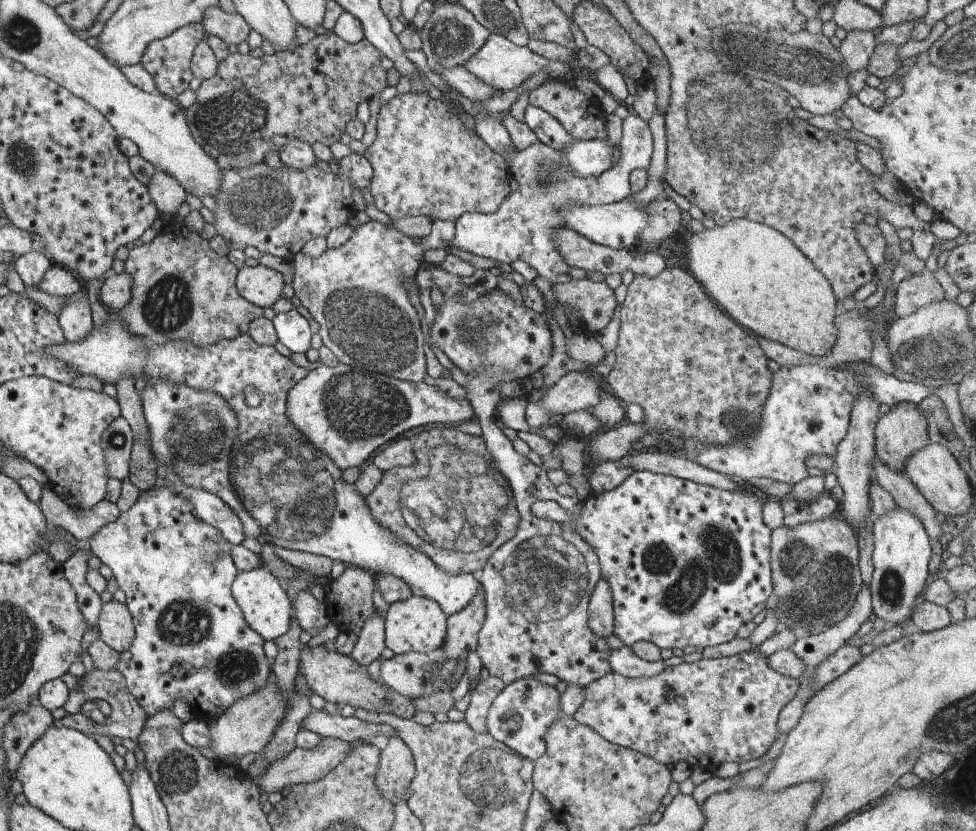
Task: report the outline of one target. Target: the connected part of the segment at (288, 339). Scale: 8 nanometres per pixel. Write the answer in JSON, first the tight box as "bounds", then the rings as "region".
{"bounds":[272,309,313,353],"region":[[[296,309],[276,314],[272,322],[278,341],[291,353],[306,353],[311,348],[313,333],[309,321]]]}

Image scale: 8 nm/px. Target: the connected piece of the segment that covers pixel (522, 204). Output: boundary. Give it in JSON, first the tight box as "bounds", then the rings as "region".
{"bounds":[450,110,653,285],"region":[[[631,110],[630,116],[623,120],[623,134],[619,146],[621,147],[620,161],[613,168],[605,171],[596,178],[578,178],[569,170],[568,162],[560,151],[553,150],[543,143],[532,144],[524,151],[516,154],[506,153],[504,158],[510,162],[512,168],[508,168],[510,177],[519,183],[520,188],[512,191],[502,202],[499,210],[494,213],[468,212],[462,214],[456,223],[456,232],[450,247],[464,250],[480,257],[485,257],[496,262],[506,263],[511,266],[514,262],[522,260],[532,266],[539,276],[550,280],[552,285],[565,284],[572,279],[568,274],[570,266],[562,260],[558,252],[558,244],[554,240],[554,234],[558,228],[564,227],[564,218],[559,215],[559,209],[564,204],[590,204],[590,206],[608,205],[624,201],[633,193],[629,182],[630,174],[635,169],[648,168],[653,154],[653,140],[647,122]]]}

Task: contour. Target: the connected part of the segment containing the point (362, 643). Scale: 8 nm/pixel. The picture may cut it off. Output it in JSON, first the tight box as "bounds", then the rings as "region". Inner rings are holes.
{"bounds":[351,612,385,668],"region":[[[376,612],[376,616],[372,616],[367,624],[364,624],[364,631],[360,632],[360,636],[358,636],[358,642],[354,646],[351,658],[357,664],[367,668],[372,662],[381,659],[385,647],[385,617],[380,612]]]}

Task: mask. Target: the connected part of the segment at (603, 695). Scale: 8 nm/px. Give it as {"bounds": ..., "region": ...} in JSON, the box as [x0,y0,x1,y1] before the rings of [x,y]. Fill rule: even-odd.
{"bounds":[573,647,800,770],"region":[[[754,647],[729,658],[702,658],[691,664],[668,666],[652,677],[627,678],[609,673],[583,689],[584,702],[573,715],[579,724],[592,728],[617,747],[650,756],[660,764],[674,766],[686,762],[692,768],[699,766],[709,770],[725,762],[739,764],[761,758],[775,742],[780,714],[796,698],[800,680],[775,672],[768,664],[768,656],[760,654]]]}

